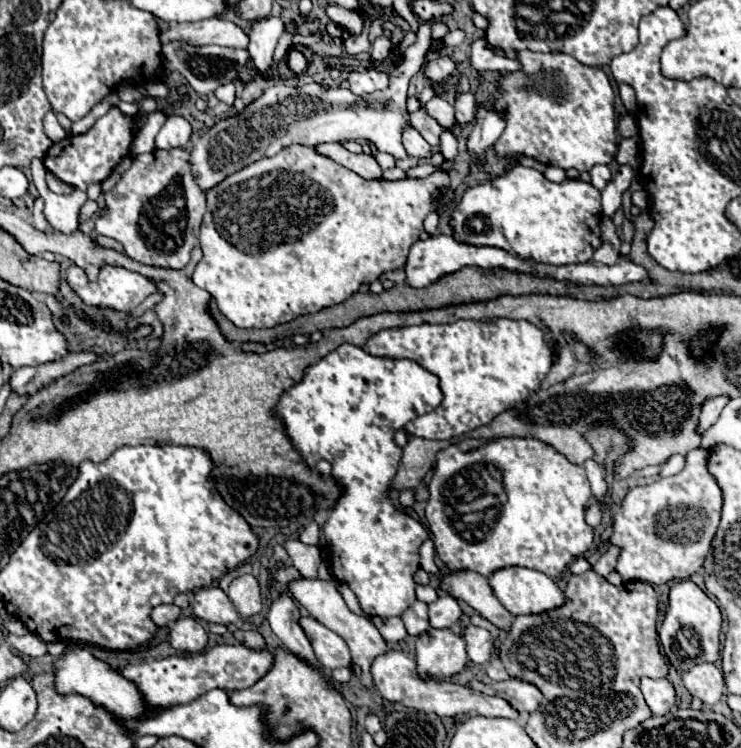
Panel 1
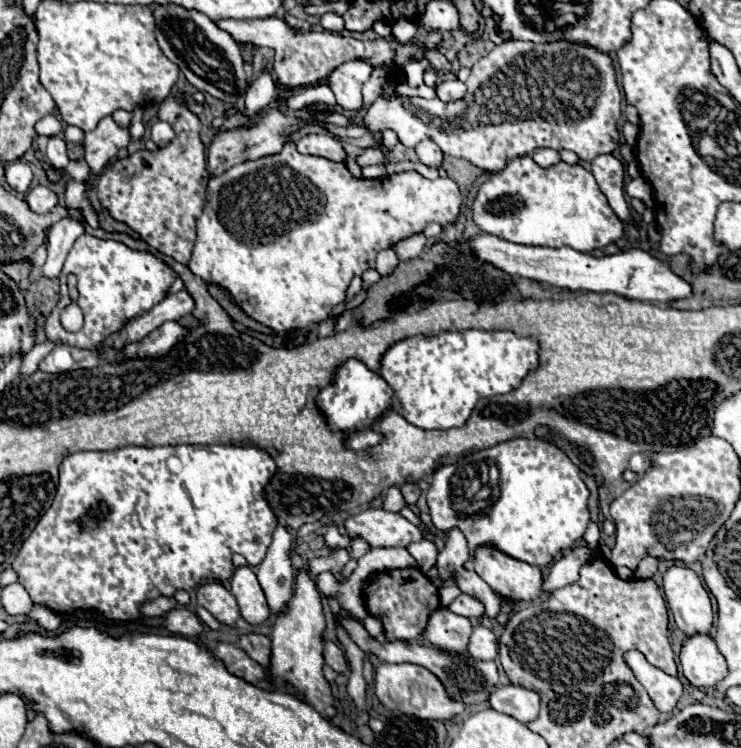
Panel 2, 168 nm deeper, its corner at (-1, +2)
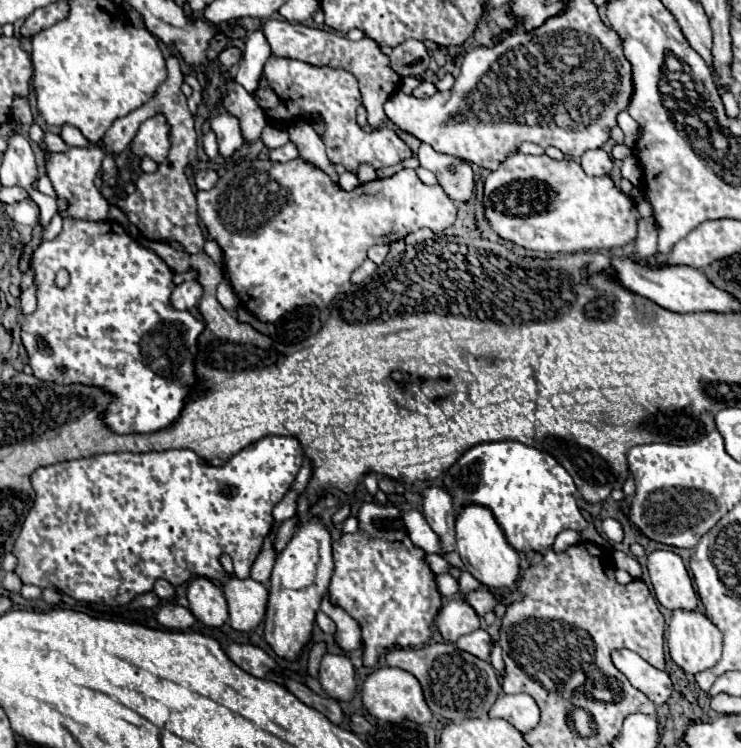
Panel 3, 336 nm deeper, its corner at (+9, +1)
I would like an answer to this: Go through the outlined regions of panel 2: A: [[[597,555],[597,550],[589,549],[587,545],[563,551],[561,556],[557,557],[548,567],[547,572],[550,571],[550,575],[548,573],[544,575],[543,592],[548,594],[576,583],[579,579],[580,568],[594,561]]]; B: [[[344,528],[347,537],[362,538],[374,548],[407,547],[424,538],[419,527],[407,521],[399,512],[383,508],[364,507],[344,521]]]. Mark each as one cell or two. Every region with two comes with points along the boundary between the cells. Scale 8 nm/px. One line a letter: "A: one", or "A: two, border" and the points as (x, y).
A: one
B: one

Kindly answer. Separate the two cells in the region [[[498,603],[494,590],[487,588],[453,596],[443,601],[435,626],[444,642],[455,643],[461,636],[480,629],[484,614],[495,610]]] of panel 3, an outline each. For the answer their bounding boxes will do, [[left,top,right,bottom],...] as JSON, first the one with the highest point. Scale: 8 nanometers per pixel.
[[464,588,497,618],[435,595,483,643]]

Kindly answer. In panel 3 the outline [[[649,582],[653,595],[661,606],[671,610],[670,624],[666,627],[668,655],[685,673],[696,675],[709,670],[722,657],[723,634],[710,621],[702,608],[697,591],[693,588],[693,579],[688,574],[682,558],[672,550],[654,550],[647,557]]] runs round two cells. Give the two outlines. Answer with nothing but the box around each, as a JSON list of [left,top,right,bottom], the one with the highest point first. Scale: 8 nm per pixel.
[[647,550,700,610],[666,608,723,675]]

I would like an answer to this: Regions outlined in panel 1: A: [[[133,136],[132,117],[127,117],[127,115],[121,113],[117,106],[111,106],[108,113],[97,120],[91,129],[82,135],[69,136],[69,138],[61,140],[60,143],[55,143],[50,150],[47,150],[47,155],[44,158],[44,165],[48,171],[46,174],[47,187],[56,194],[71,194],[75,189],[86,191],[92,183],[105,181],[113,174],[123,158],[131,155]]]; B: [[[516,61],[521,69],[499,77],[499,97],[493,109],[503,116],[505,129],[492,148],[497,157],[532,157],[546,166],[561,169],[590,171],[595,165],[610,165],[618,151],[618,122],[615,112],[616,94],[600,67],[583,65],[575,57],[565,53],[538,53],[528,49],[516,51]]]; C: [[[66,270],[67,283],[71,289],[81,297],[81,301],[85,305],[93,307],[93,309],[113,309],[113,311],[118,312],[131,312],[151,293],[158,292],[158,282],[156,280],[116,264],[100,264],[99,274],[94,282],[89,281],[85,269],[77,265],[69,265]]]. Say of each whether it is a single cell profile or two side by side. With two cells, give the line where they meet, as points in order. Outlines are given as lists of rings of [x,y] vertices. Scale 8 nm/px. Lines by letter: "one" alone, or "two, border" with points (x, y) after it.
A: two, border (48, 172), (52, 172), (75, 188)
B: one
C: one

